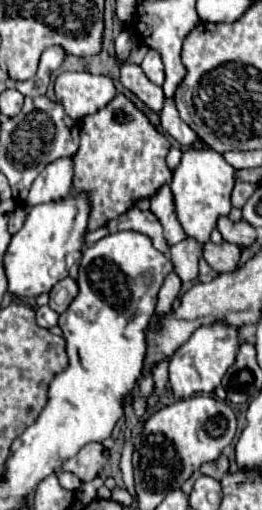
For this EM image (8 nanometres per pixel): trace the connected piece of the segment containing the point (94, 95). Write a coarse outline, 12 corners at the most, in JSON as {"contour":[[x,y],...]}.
{"contour":[[64,71],[54,93],[74,121],[116,95],[108,75]]}

